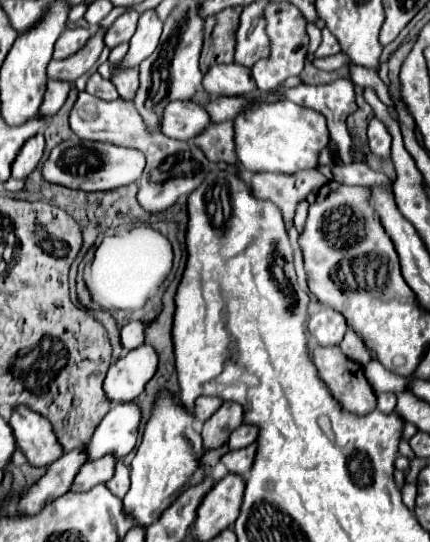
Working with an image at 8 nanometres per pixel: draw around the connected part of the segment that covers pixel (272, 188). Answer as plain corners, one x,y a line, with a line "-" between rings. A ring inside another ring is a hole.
317,169
297,171
291,175
283,173
253,173
251,175
251,189
257,197
267,197
283,211
287,227
295,215
297,201
307,197
313,189
319,189
329,179
321,175

